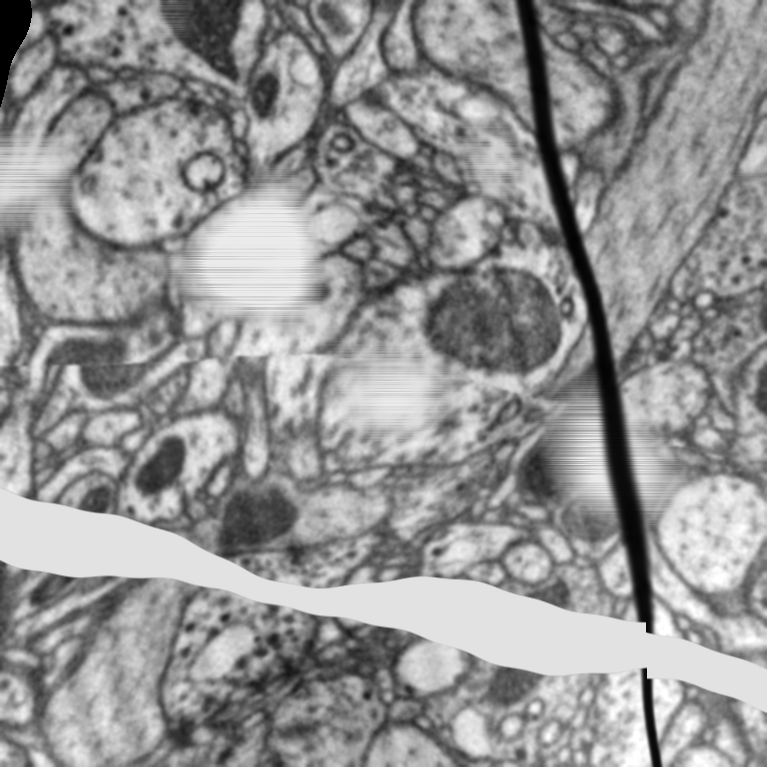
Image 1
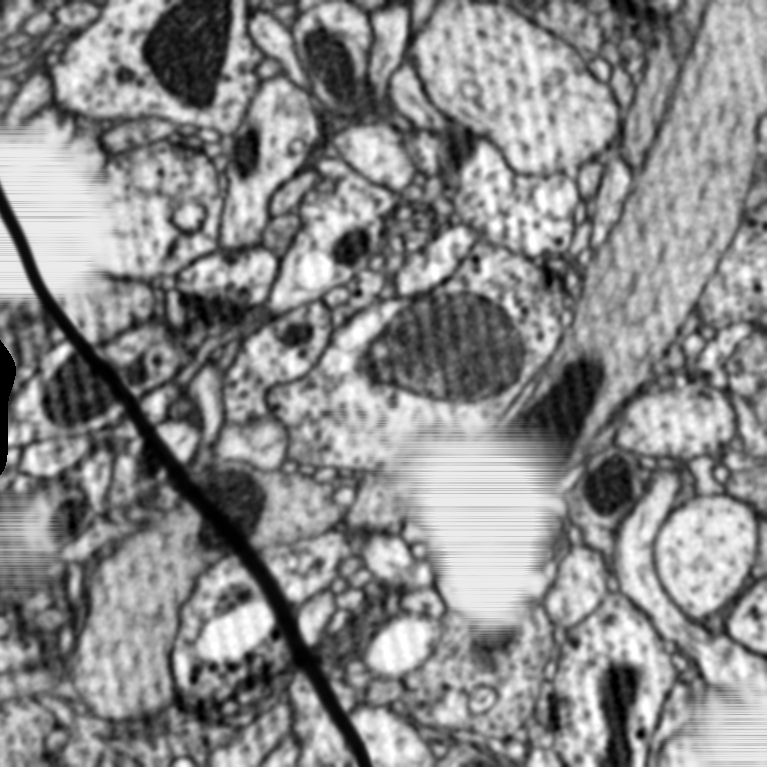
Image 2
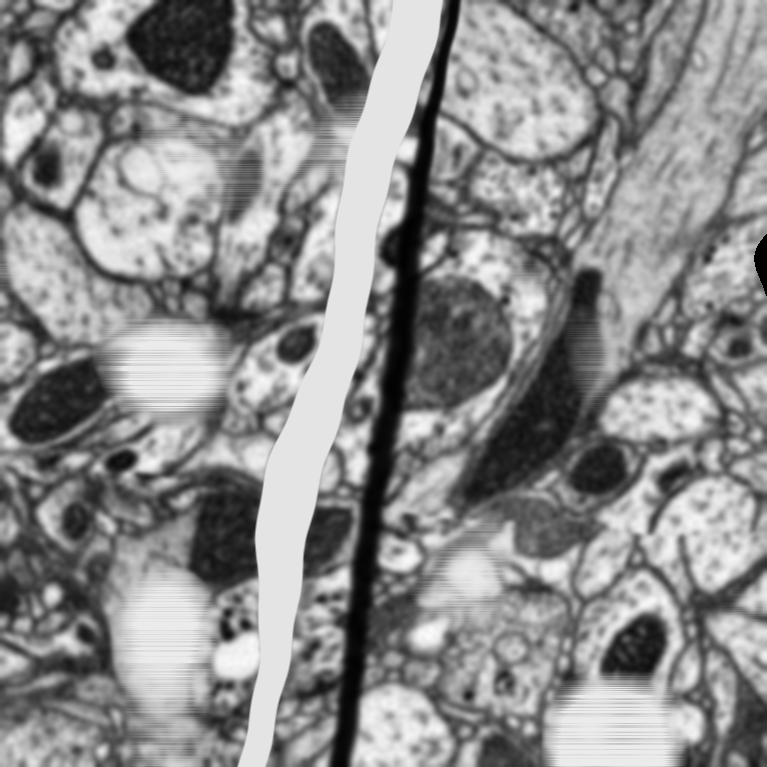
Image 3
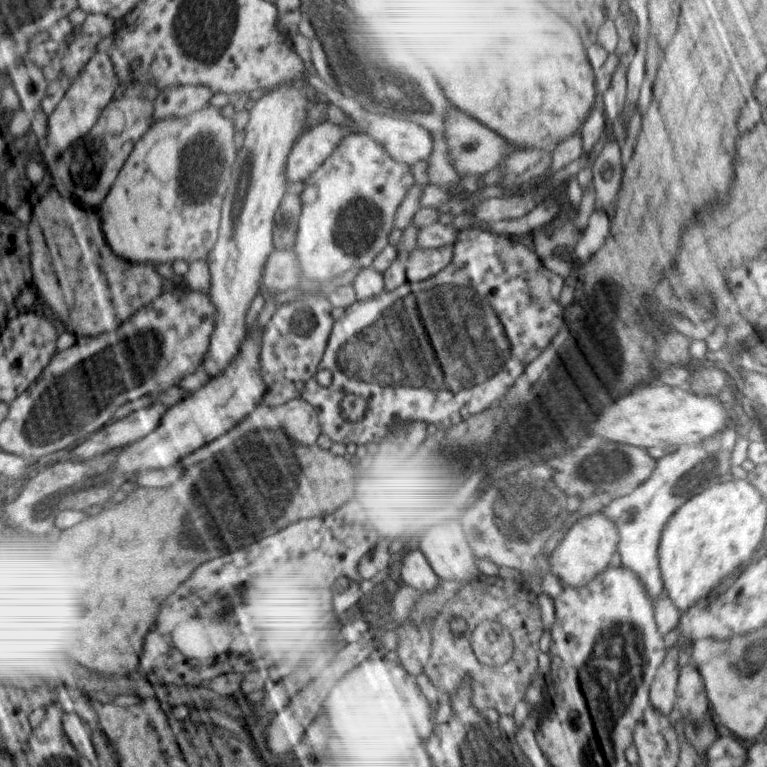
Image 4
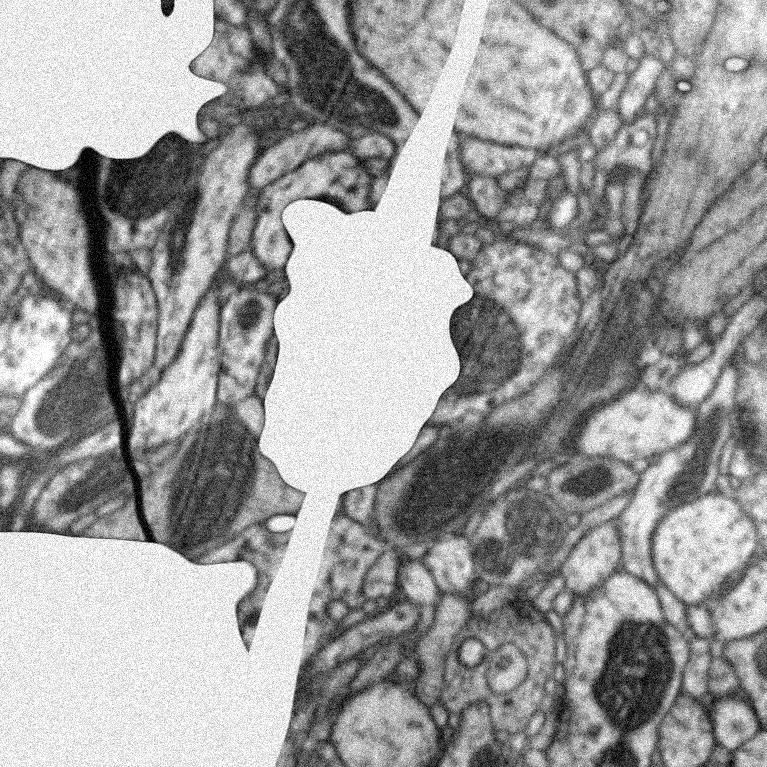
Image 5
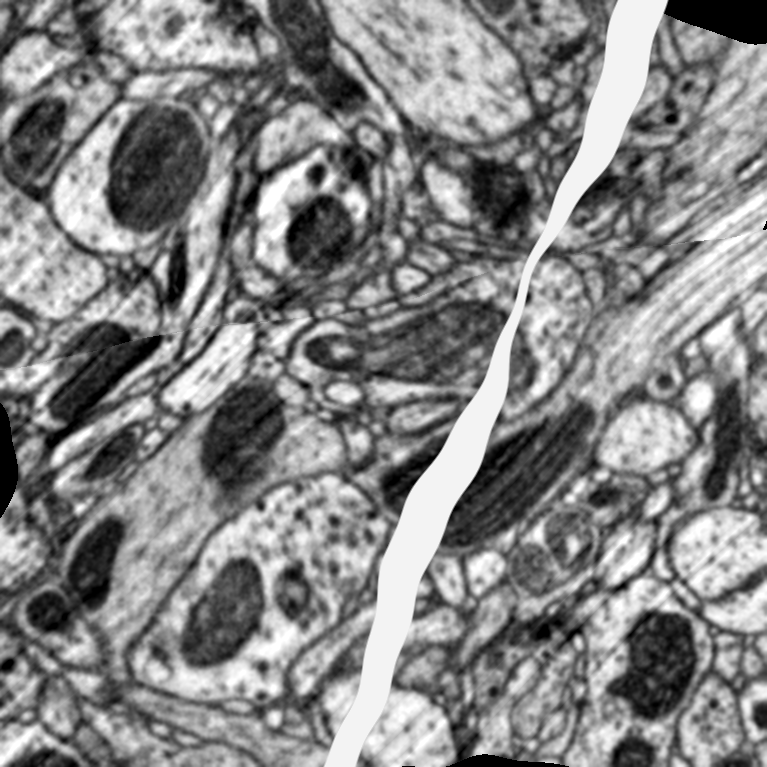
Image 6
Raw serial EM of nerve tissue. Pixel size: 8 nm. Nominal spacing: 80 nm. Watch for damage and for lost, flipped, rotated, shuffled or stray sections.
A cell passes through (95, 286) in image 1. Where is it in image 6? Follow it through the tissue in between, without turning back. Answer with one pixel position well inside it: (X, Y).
(25, 256)

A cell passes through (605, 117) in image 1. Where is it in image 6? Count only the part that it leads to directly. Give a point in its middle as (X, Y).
(443, 68)

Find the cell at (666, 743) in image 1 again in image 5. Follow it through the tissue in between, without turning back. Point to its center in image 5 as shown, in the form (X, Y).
(695, 682)

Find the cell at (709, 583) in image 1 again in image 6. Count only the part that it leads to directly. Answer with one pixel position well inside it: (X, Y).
(715, 551)

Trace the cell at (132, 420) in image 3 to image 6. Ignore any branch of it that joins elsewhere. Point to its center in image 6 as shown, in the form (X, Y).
(136, 411)

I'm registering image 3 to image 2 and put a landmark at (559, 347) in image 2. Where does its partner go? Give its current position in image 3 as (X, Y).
(548, 335)

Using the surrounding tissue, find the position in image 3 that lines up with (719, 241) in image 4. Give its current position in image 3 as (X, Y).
(697, 234)

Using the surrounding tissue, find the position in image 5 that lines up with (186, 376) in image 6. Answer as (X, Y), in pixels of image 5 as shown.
(156, 391)

